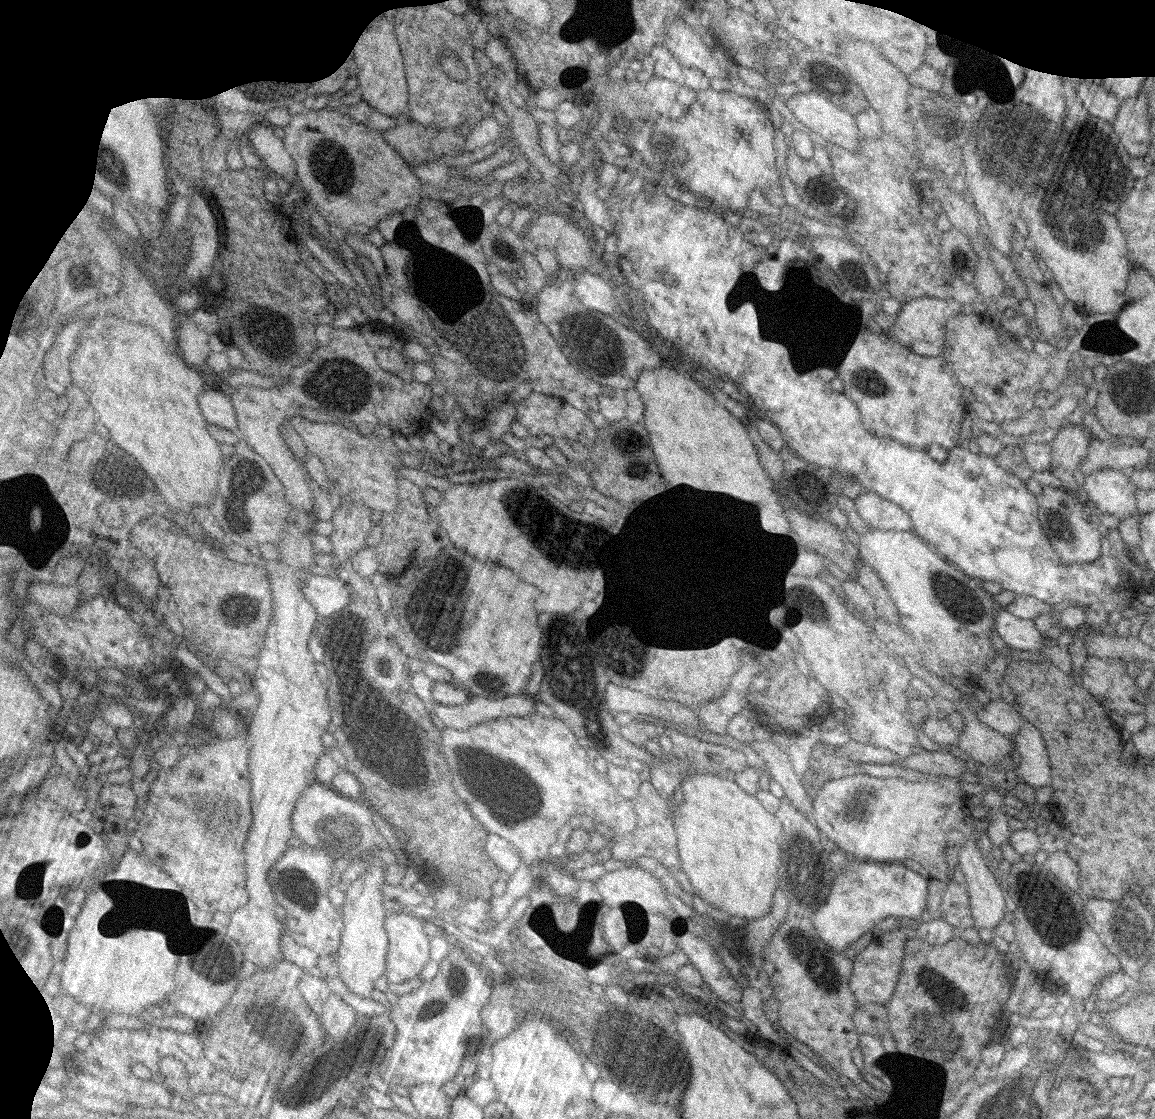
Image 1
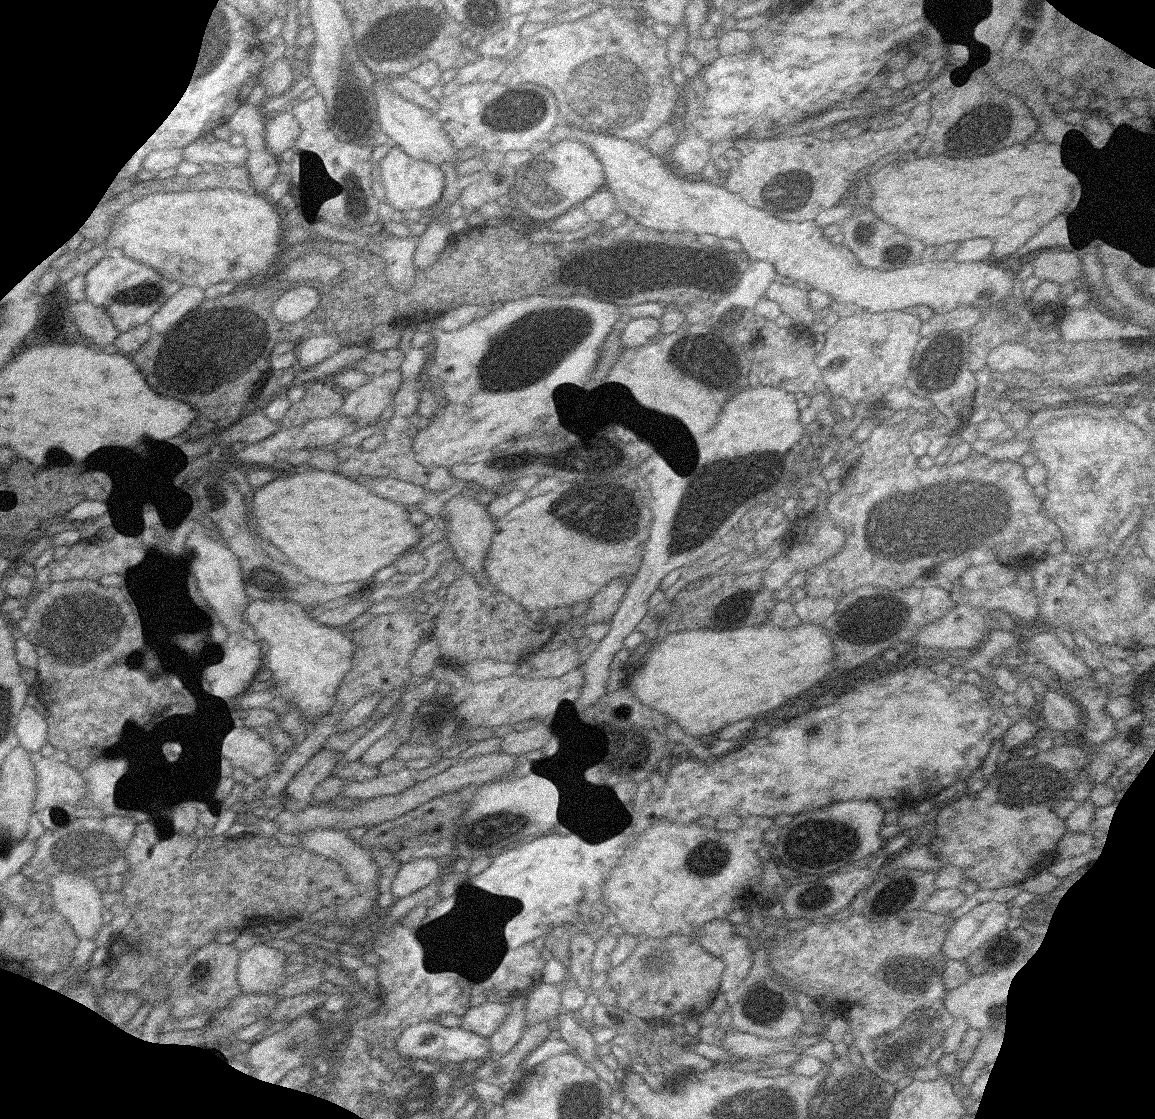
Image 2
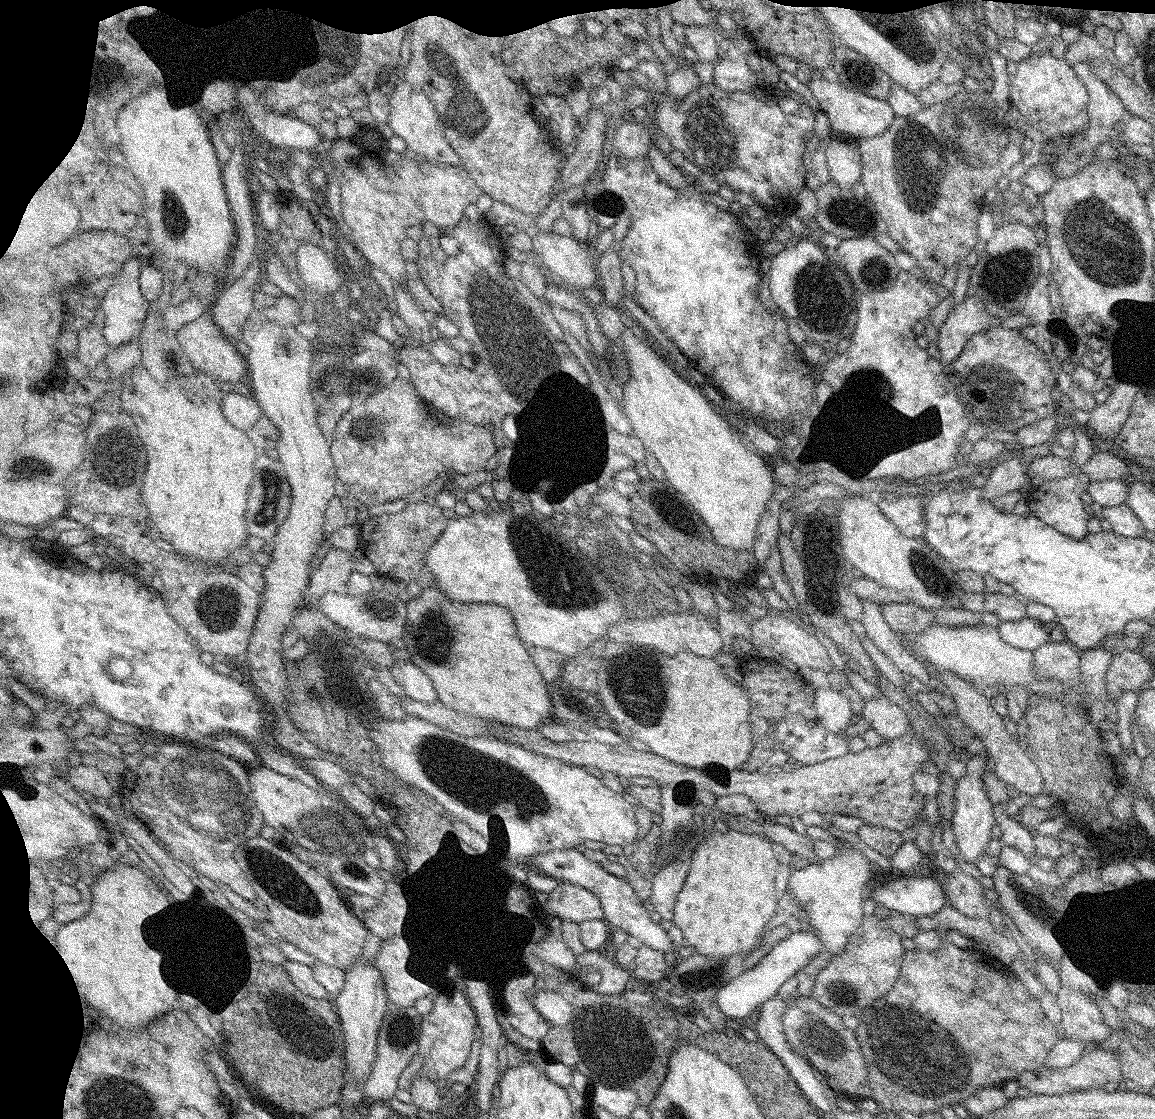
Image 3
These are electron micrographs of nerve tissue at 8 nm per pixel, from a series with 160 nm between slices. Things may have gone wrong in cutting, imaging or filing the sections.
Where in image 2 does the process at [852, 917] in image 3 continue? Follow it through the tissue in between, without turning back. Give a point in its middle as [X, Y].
[310, 659]

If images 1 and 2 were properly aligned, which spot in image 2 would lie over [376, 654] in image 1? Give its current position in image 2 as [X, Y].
[698, 288]

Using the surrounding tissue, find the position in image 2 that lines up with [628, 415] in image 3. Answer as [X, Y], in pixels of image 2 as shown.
[815, 617]

